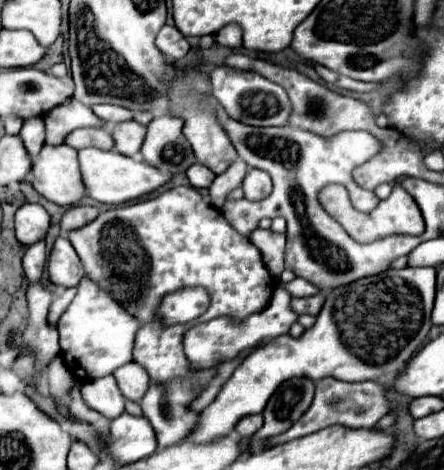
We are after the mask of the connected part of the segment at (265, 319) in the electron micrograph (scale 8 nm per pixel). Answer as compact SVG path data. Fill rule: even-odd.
M275 287L269 307L261 313L253 313L251 317L247 317L239 323L231 321L229 317L217 317L217 319L199 323L193 329L189 329L183 337L185 355L193 363L193 369L207 369L207 367L211 367L219 361L233 359L239 351L243 351L247 347L253 347L261 339L273 339L273 337L279 337L279 335L287 335L291 325L297 321L297 317L299 315L293 313L293 309L291 309L291 295L285 289Z

